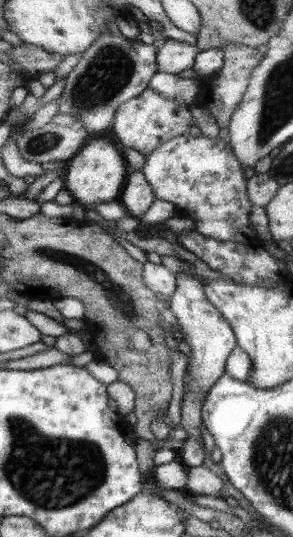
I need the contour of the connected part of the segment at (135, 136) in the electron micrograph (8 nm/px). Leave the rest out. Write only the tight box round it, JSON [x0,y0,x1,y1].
[109,87,197,156]

